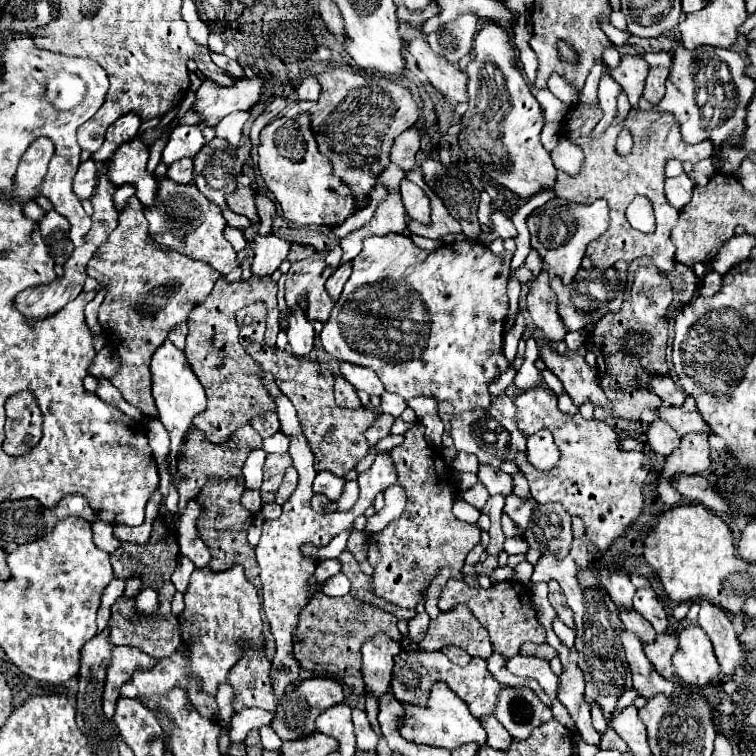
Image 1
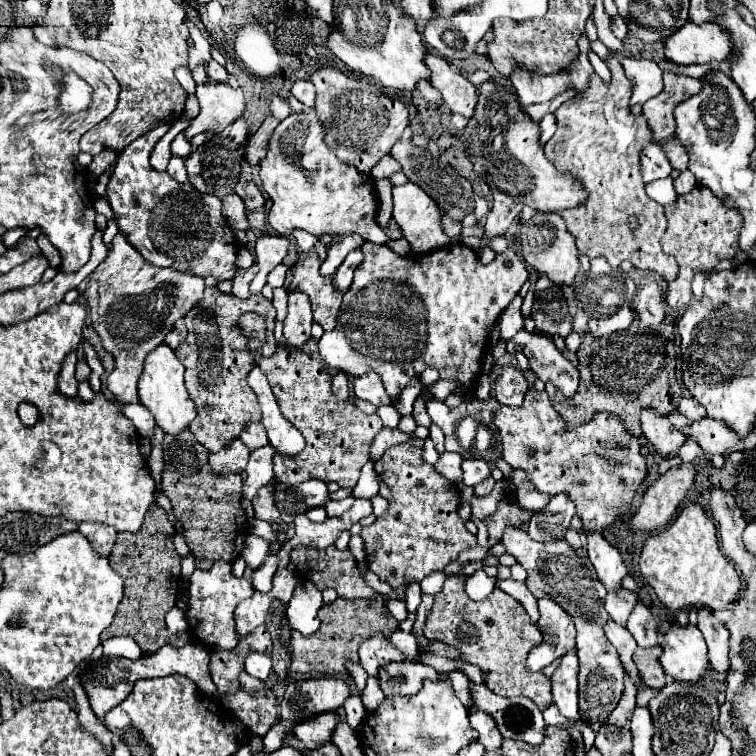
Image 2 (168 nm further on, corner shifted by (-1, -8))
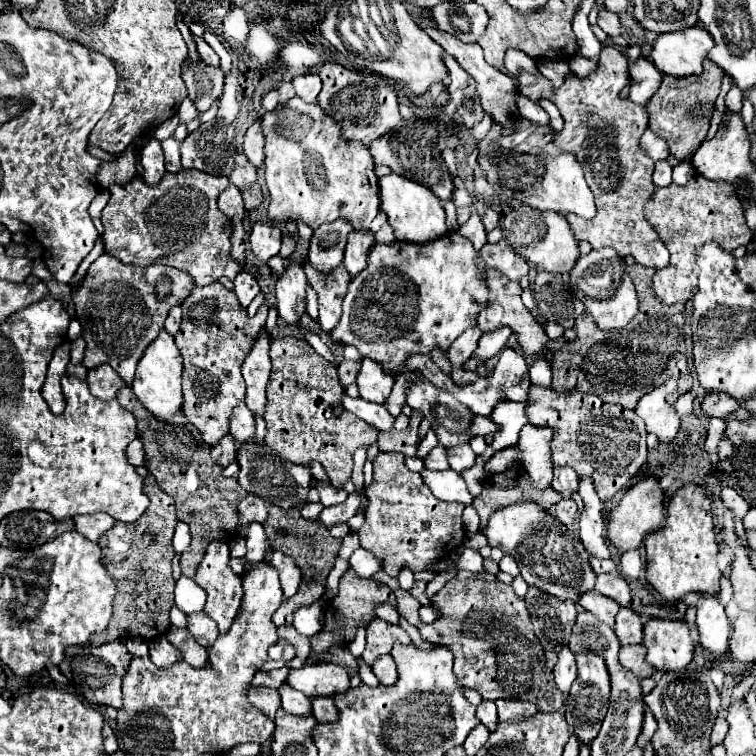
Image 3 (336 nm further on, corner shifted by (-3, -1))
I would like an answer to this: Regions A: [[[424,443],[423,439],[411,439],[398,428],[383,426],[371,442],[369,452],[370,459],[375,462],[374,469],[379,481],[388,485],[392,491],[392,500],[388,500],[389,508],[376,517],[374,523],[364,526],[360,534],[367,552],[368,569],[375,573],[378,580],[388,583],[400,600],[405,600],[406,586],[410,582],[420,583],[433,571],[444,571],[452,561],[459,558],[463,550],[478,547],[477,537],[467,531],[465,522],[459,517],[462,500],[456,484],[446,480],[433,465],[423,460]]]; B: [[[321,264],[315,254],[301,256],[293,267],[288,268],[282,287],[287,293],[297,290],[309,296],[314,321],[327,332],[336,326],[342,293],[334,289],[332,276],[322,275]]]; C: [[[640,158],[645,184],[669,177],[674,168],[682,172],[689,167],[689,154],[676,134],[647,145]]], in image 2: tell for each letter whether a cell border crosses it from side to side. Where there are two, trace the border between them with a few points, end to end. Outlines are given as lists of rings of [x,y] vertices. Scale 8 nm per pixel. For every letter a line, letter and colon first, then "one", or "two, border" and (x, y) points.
A: two, border (410, 439), (393, 444), (376, 462)
B: one
C: two, border (658, 143), (658, 146), (674, 167)

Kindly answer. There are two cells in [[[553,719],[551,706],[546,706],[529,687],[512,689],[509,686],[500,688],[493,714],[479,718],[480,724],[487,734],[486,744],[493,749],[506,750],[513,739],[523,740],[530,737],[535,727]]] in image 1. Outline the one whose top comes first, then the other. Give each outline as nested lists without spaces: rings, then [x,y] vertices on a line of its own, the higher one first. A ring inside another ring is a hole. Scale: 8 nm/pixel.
[[[529,687],[500,688],[493,717],[504,726],[513,739],[530,737],[535,727],[553,719],[551,706],[546,706]]]
[[[493,714],[480,717],[479,721],[487,734],[486,744],[488,746],[498,750],[508,749],[513,737],[511,737],[508,731],[504,729],[504,726],[493,717]]]

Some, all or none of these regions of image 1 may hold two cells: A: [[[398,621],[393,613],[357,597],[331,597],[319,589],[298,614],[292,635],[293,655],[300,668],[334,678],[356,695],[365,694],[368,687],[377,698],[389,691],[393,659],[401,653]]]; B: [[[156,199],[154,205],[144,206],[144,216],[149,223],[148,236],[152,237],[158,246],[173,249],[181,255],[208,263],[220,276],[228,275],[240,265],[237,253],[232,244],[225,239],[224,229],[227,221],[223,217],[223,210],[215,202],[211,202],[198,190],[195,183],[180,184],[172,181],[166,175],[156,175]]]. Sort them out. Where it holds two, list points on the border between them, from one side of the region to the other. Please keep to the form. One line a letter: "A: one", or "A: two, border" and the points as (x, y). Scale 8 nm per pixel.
A: two, border (399, 642), (384, 632), (377, 632), (361, 645), (361, 675), (365, 686)
B: one

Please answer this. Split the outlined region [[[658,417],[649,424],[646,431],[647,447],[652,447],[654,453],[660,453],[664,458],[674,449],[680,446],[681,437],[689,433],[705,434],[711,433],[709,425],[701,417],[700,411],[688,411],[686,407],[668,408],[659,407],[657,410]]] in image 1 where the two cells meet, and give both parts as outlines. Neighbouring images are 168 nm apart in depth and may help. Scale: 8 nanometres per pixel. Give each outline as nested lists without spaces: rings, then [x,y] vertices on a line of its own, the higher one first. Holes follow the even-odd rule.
[[[659,407],[657,410],[658,417],[663,418],[664,421],[674,428],[681,437],[687,436],[689,433],[705,434],[711,433],[709,425],[701,417],[700,411],[694,409],[694,411],[688,411],[686,407],[674,407],[668,408]]]
[[[657,418],[649,424],[646,431],[647,447],[652,447],[654,453],[660,453],[664,458],[680,446],[681,435],[672,428],[663,418]]]

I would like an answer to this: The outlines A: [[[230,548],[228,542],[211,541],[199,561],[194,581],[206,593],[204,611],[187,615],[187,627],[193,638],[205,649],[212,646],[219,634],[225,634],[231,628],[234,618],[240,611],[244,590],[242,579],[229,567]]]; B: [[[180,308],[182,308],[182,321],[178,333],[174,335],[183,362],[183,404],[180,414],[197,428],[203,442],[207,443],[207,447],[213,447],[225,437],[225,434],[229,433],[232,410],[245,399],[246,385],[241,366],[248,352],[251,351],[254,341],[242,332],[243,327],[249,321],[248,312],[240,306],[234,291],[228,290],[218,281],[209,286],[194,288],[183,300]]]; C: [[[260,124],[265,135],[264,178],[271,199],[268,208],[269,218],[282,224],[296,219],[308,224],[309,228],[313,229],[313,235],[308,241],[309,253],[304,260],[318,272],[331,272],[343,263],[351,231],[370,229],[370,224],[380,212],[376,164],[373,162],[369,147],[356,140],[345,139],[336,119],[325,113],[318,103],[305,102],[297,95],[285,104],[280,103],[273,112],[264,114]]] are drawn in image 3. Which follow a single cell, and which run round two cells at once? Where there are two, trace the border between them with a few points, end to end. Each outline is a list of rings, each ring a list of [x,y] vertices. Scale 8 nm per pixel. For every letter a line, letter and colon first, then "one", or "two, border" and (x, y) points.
A: two, border (204, 610), (213, 620), (220, 633)
B: one
C: two, border (354, 229), (346, 219), (338, 218), (322, 223), (313, 231)

